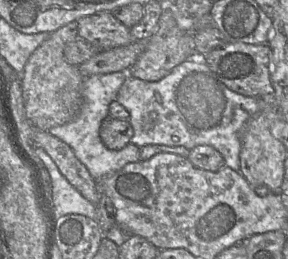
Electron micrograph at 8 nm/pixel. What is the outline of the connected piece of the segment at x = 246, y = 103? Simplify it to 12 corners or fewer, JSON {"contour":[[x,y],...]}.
{"contour":[[202,58],[157,82],[127,76],[116,100],[131,143],[208,145],[240,171],[260,99]]}

